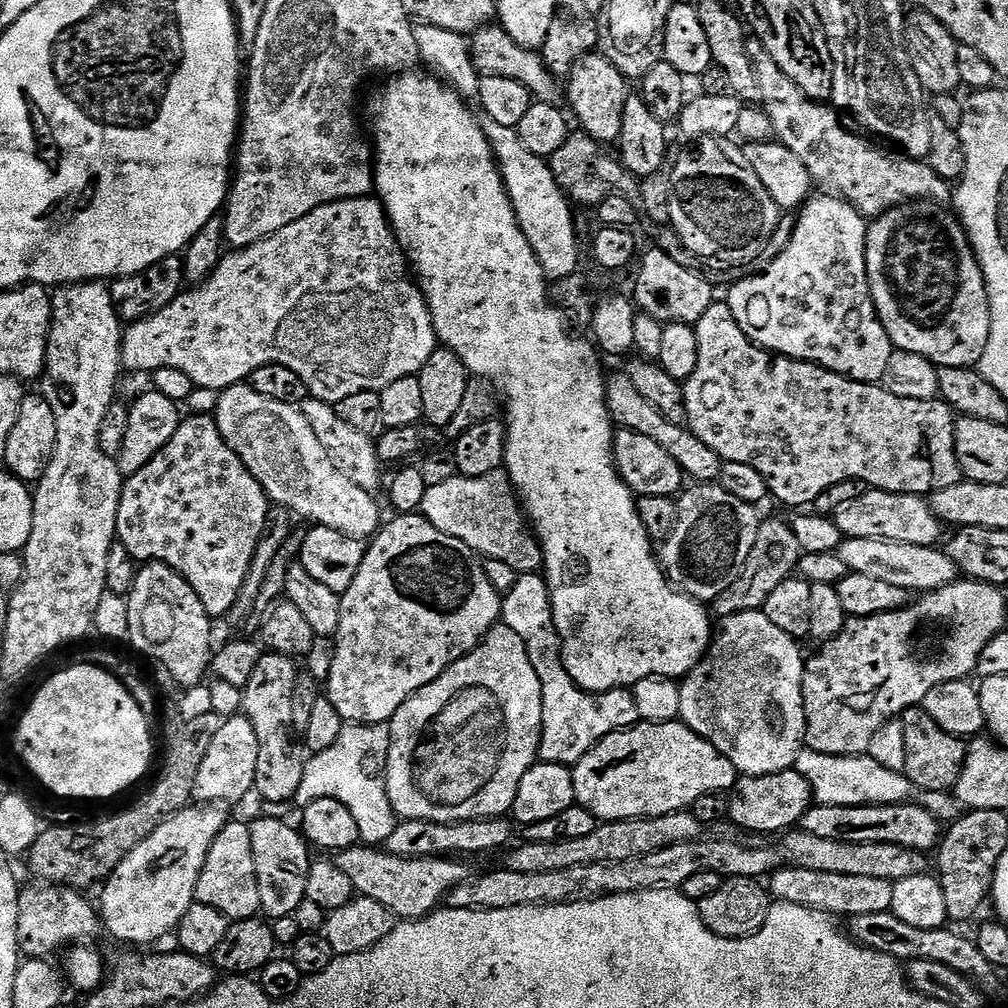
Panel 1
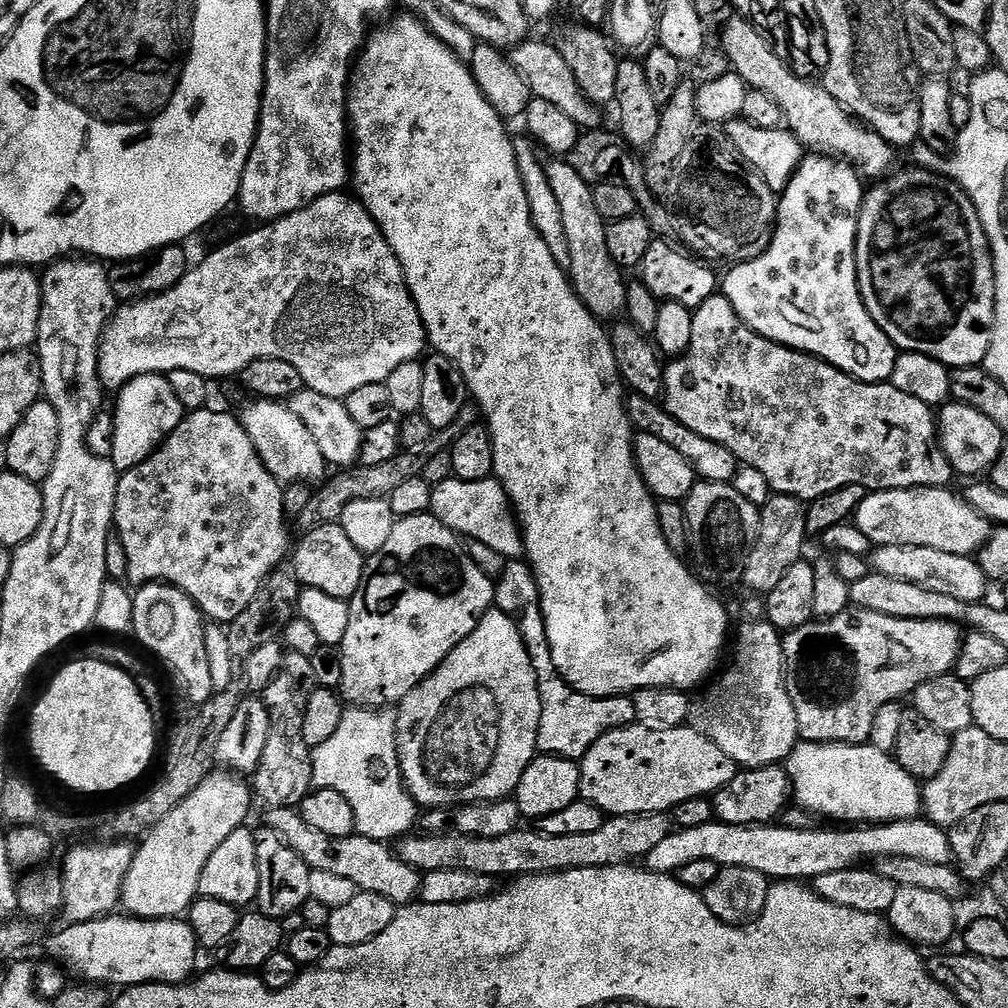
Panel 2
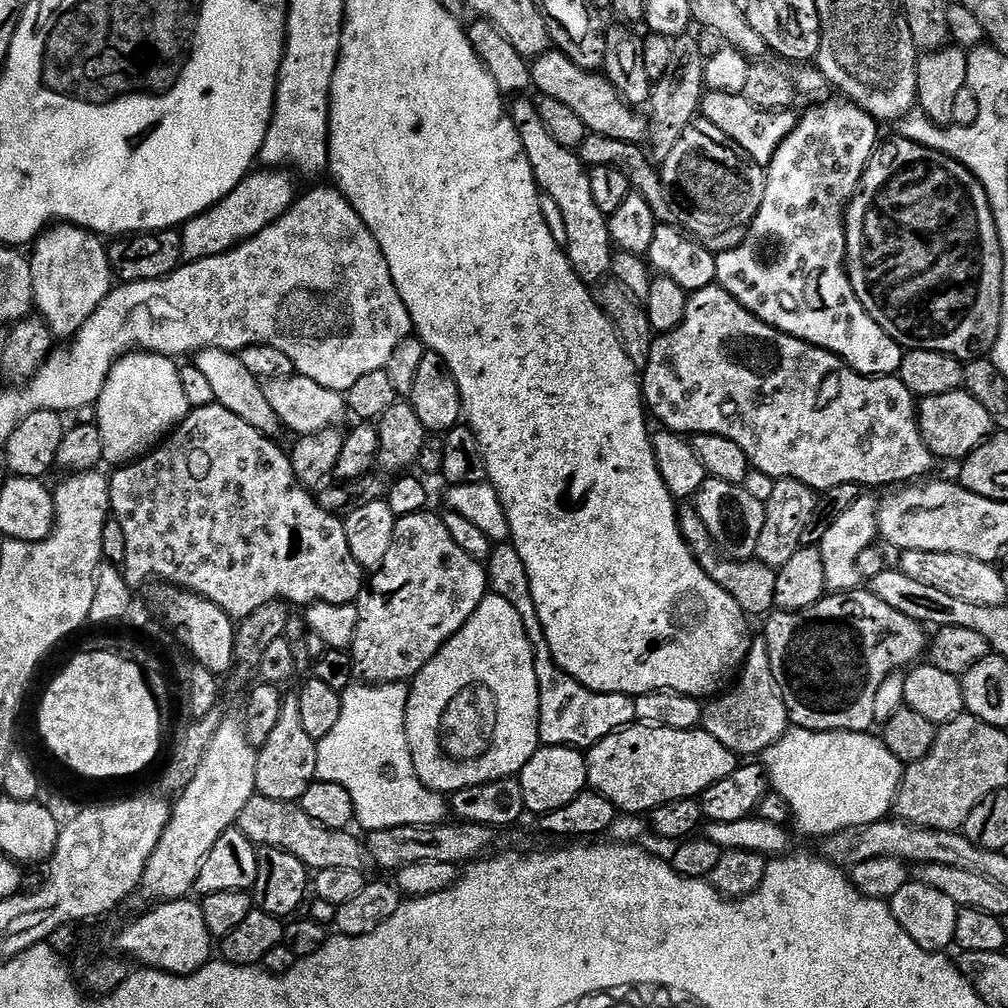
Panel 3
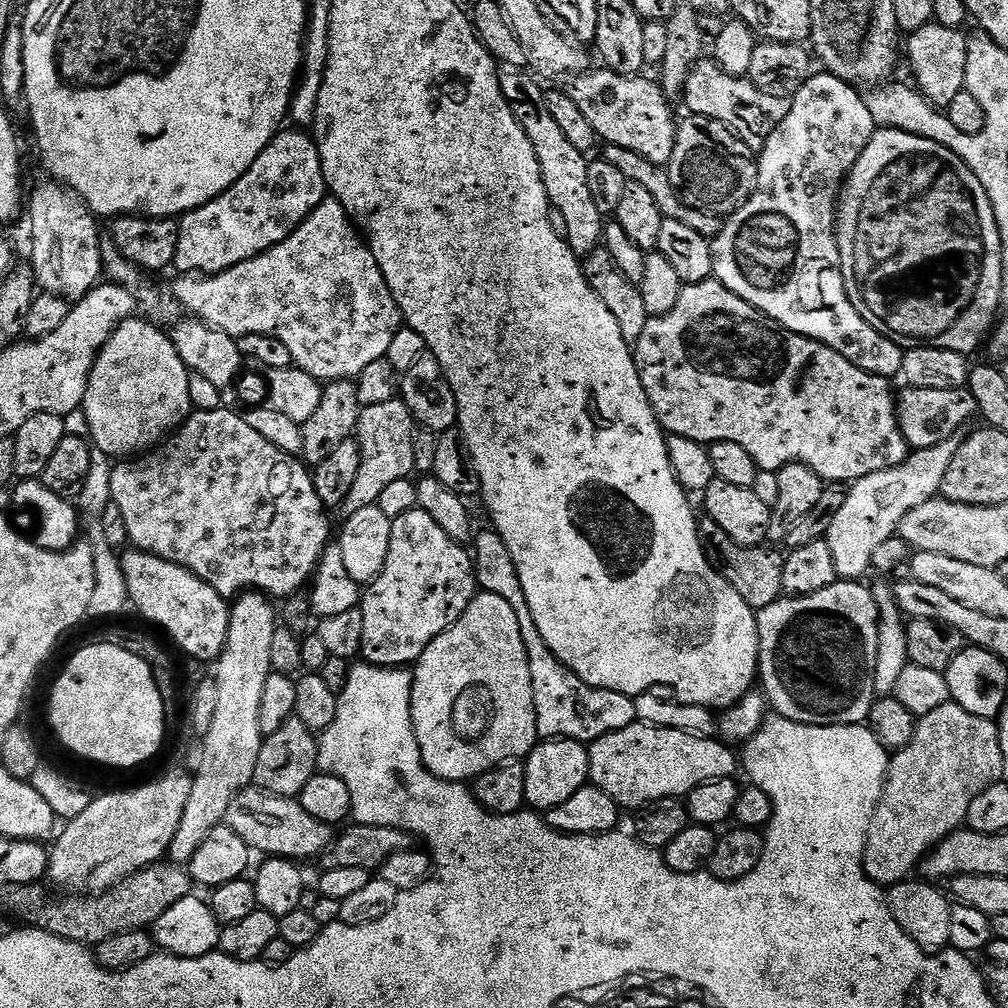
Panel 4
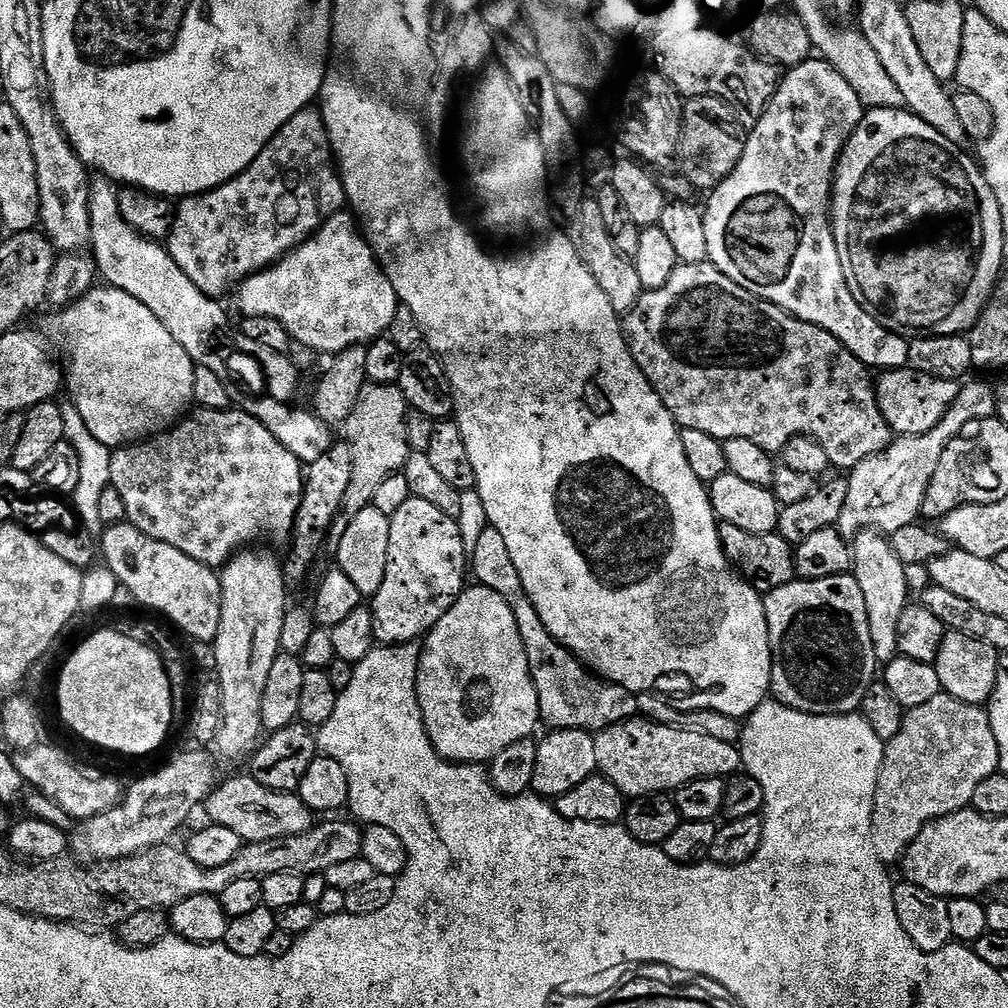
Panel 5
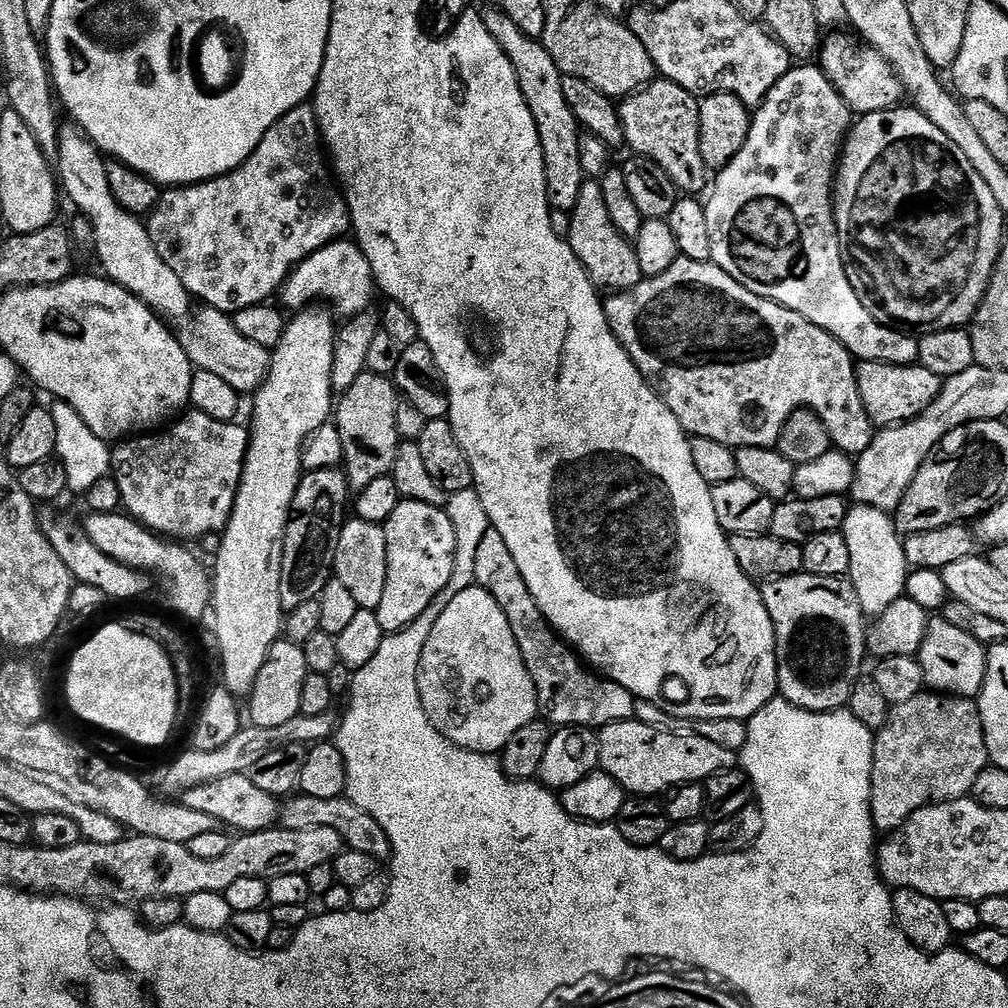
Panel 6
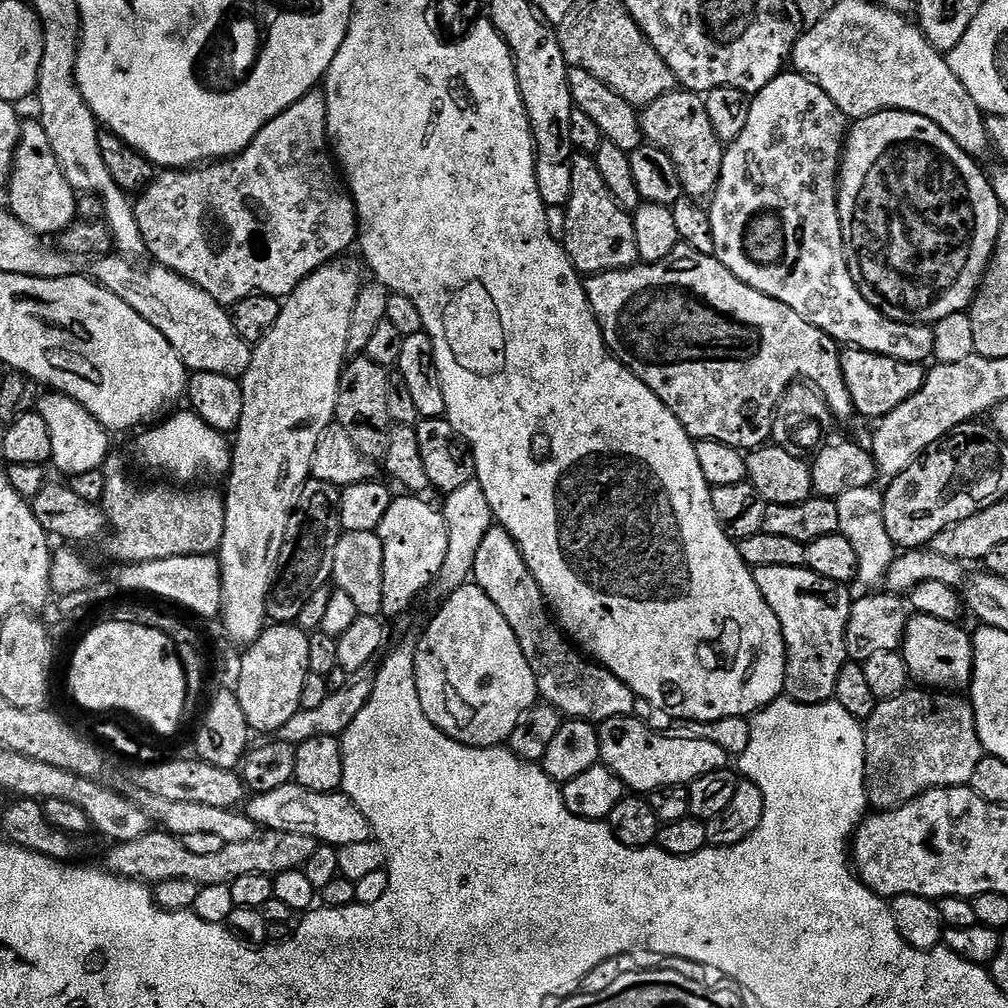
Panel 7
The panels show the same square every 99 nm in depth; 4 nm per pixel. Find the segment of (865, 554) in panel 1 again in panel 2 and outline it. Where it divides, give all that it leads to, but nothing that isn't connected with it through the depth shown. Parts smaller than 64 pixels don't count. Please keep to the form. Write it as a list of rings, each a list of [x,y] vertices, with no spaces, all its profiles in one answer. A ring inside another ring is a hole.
[[[879,545],[871,553],[871,567],[878,574],[886,574],[886,578],[894,578],[898,582],[914,582],[914,586],[922,586],[922,590],[934,590],[938,594],[950,594],[950,598],[958,598],[958,602],[979,604],[990,587],[988,575],[980,568],[979,559],[962,554],[946,554],[946,550],[930,550],[930,546],[890,546]]]

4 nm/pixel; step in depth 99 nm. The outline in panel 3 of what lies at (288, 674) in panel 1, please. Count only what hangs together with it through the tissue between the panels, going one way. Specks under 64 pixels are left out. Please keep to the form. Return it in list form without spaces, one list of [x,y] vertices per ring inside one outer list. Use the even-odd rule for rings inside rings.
[[[288,694],[282,702],[282,714],[278,714],[278,722],[270,738],[256,753],[256,791],[266,798],[275,800],[291,800],[298,802],[306,790],[315,784],[316,767],[318,766],[318,741],[310,738],[302,727],[302,717],[298,706],[298,695]]]

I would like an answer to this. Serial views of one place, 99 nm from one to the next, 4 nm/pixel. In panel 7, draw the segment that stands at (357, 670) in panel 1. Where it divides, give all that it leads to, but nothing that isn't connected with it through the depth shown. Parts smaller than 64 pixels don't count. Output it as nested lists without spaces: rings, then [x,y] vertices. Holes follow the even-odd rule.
[[[400,494],[395,497],[382,518],[378,535],[382,542],[382,613],[385,617],[400,616],[428,587],[437,583],[442,566],[446,562],[446,546],[450,546],[448,527],[443,511],[416,494]]]

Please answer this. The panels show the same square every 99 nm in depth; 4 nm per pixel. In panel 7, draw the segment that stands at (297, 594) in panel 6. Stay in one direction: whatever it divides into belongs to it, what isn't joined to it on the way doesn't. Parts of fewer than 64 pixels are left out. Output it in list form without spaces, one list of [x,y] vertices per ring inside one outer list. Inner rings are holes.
[[[309,478],[300,490],[300,498],[292,510],[292,517],[286,526],[286,538],[282,542],[282,554],[278,558],[276,581],[272,584],[272,592],[268,595],[268,620],[277,624],[291,624],[299,621],[307,600],[317,590],[329,587],[334,570],[334,550],[338,550],[338,542],[342,535],[340,527],[340,493],[330,482],[322,482]]]

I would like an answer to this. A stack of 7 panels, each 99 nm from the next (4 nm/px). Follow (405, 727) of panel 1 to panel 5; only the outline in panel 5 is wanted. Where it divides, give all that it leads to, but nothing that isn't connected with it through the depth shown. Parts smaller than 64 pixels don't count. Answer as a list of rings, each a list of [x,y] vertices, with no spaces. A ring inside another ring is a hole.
[[[481,584],[465,587],[462,595],[454,602],[454,606],[450,606],[450,610],[446,610],[446,614],[442,614],[442,618],[438,618],[438,622],[422,640],[416,693],[430,742],[443,760],[458,764],[484,766],[495,756],[502,754],[502,750],[506,750],[506,746],[514,746],[514,742],[522,742],[533,735],[532,731],[535,730],[536,724],[541,723],[538,690],[534,690],[534,682],[530,678],[530,662],[526,662],[526,646],[522,646],[522,634],[518,634],[518,622],[514,622],[514,610],[510,610],[510,606],[506,606],[506,598],[502,598],[502,594],[494,594],[494,590]]]

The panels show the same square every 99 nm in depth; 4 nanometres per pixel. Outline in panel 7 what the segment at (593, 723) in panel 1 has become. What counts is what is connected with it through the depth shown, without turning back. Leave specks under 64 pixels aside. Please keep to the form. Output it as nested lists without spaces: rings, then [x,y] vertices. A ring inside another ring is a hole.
[[[493,526],[486,534],[486,538],[482,538],[478,554],[474,554],[471,579],[484,591],[486,598],[490,598],[490,602],[494,602],[498,610],[502,610],[502,618],[510,622],[510,630],[514,630],[514,638],[518,638],[518,644],[522,646],[522,652],[530,662],[530,670],[534,670],[536,690],[543,703],[553,704],[565,717],[574,720],[599,722],[635,713],[638,697],[632,693],[630,686],[626,686],[626,682],[619,680],[613,672],[606,670],[583,651],[578,650],[577,645],[562,631],[549,609],[548,600],[542,594],[542,586],[528,569],[522,550],[504,528]]]

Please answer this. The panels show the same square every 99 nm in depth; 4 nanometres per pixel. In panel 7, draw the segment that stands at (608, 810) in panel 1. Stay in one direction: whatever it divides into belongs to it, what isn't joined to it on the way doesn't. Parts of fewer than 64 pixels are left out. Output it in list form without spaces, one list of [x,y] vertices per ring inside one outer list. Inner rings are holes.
[[[635,715],[601,720],[598,731],[600,759],[604,767],[618,774],[625,789],[636,794],[653,792],[658,790],[658,786],[687,786],[702,778],[702,774],[714,774],[714,770],[722,770],[730,764],[729,754],[722,750],[722,746],[687,734],[672,736],[668,732],[655,732]]]

